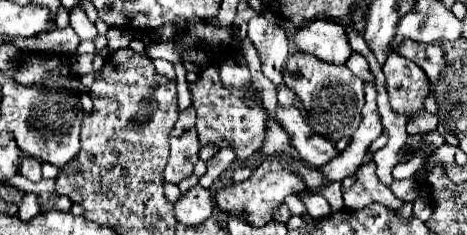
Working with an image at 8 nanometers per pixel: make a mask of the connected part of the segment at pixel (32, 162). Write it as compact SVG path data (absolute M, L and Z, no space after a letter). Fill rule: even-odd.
M31 156L23 158L19 174L25 176L25 178L29 178L31 182L39 182L41 180L41 162L37 158L31 158Z

